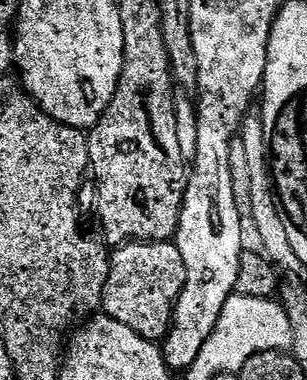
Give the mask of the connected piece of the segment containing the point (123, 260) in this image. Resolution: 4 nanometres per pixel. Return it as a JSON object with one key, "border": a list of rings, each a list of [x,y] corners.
{"border":[[[138,240],[119,245],[111,253],[104,287],[103,315],[130,326],[142,338],[163,341],[172,329],[172,315],[186,286],[186,262],[167,240]]]}

